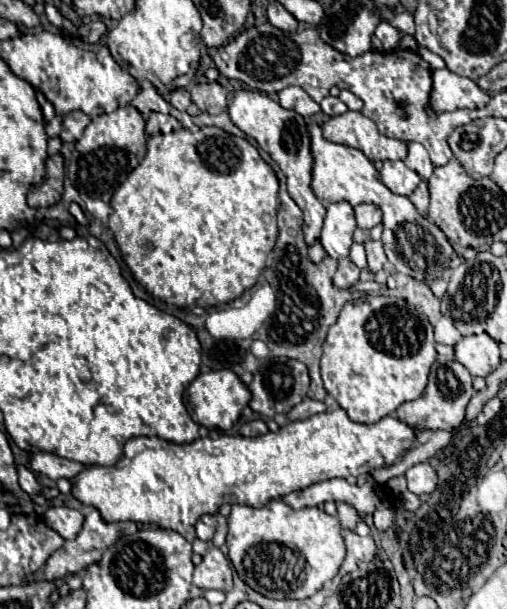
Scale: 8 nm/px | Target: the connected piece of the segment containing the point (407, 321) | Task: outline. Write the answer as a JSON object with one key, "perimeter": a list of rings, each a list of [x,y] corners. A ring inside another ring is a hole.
{"perimeter":[[[365,296],[357,302],[347,302],[339,314],[339,320],[329,328],[321,356],[321,378],[325,390],[347,412],[353,422],[373,424],[393,414],[403,402],[415,400],[427,386],[431,364],[437,360],[433,328],[425,316],[421,316],[407,302],[391,296]]]}

